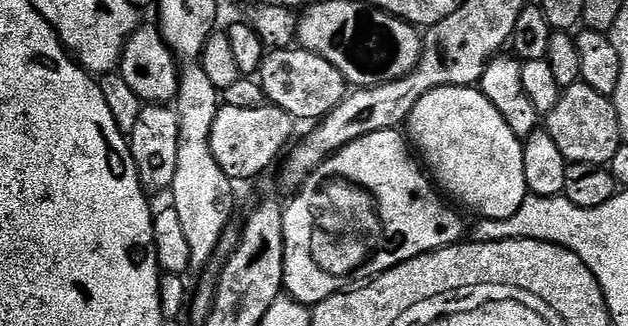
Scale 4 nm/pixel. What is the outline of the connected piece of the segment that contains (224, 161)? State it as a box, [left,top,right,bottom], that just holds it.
[211,104,296,180]

